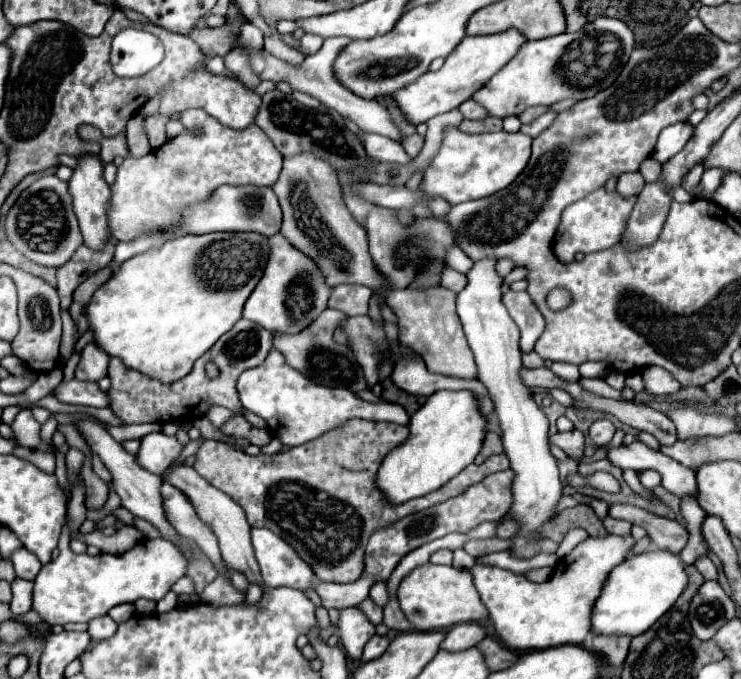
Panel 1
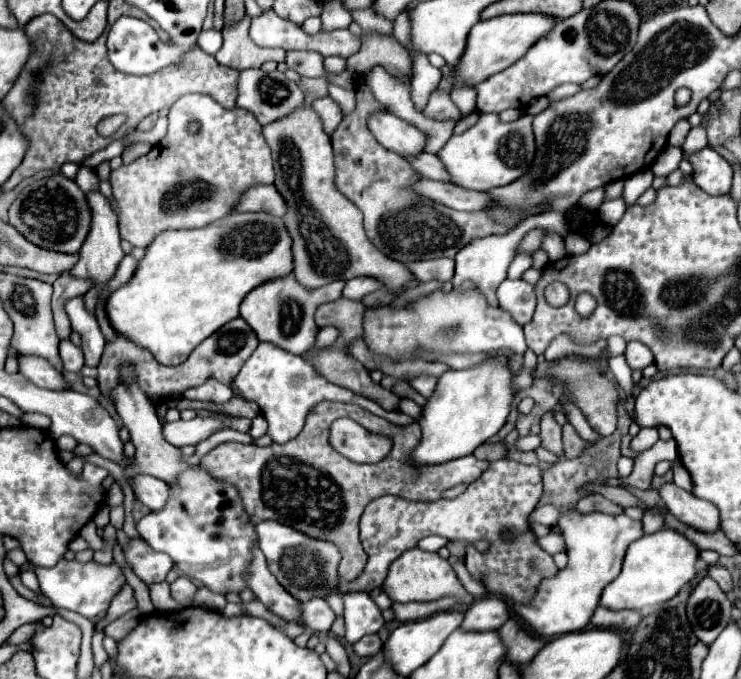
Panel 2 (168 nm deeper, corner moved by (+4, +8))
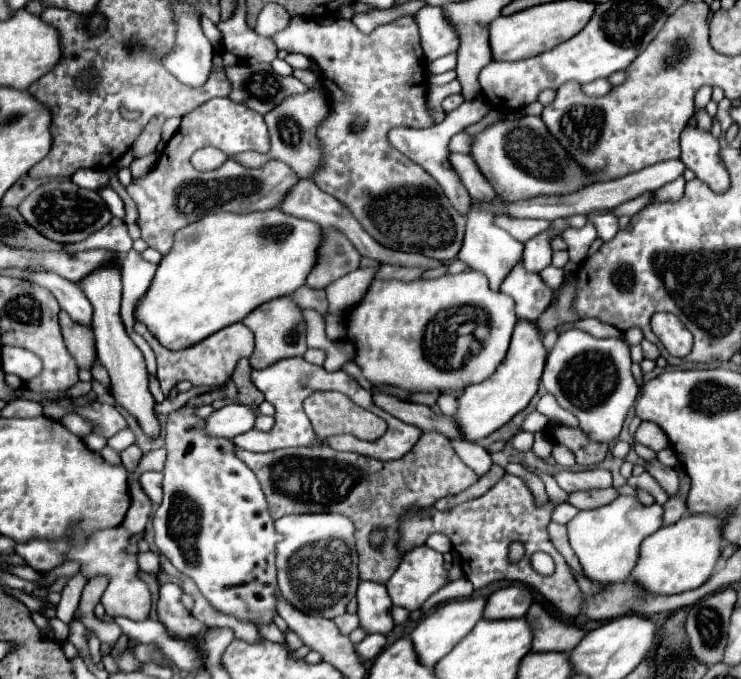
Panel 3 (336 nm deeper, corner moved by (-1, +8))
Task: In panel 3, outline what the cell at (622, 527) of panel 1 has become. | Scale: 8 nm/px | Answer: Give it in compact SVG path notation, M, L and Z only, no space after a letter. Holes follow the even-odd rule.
M606 488L606 490L582 490L582 492L572 492L568 494L568 502L574 504L580 510L592 510L596 506L604 506L610 504L612 500L616 500L618 492L614 488Z

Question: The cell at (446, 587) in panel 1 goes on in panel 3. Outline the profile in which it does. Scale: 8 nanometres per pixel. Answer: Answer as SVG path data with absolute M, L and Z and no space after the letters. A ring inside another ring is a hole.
M416 546L412 552L406 552L400 566L392 574L392 578L386 582L386 588L392 596L394 606L402 606L406 610L418 610L438 588L446 584L448 572L444 570L444 558L440 552L424 546Z

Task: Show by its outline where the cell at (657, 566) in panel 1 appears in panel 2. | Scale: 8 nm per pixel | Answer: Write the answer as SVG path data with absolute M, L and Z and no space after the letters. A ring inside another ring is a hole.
M663 528L655 534L645 534L627 548L621 574L605 586L599 604L611 610L643 610L647 606L663 604L693 580L697 558L699 550L695 544L675 530Z

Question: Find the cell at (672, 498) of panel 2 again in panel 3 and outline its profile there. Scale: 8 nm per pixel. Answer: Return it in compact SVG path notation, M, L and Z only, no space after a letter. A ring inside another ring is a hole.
M650 460L650 462L644 462L644 468L646 472L650 472L660 484L662 488L674 496L678 492L678 474L674 468L668 468L664 464L660 464L660 460Z

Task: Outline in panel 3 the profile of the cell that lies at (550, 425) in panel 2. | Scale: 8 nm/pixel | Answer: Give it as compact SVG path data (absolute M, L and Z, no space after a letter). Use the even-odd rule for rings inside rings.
M554 446L552 450L552 458L556 460L556 464L560 464L562 468L572 468L576 464L574 454L566 448L566 446Z

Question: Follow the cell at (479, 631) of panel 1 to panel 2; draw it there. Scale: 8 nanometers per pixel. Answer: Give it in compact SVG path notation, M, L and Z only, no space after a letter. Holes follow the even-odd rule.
M497 596L481 598L467 608L465 618L459 628L465 632L495 630L495 628L499 628L499 624L505 624L505 620L509 616L511 616L509 606L507 606L507 602L503 602L503 598L497 598Z

